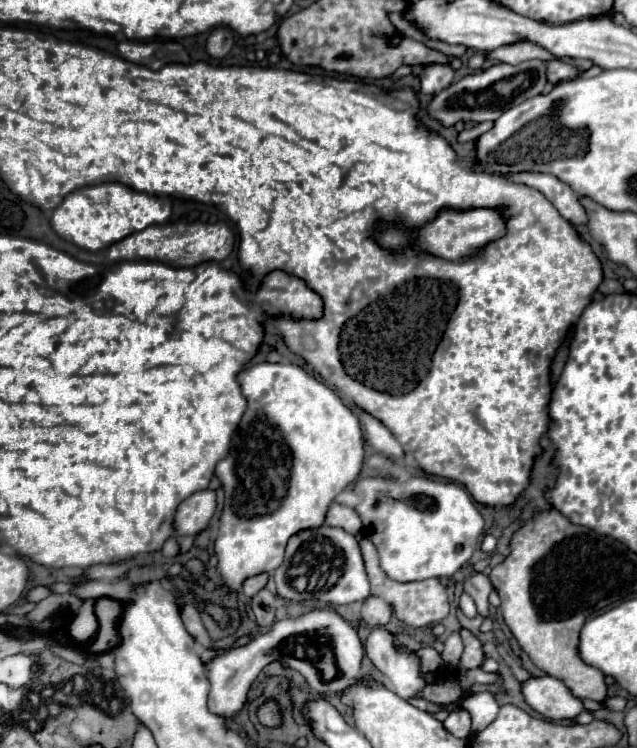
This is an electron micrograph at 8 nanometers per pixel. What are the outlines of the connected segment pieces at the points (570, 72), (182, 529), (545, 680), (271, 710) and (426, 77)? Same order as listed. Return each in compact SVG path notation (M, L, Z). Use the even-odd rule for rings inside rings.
M558 58L554 60L548 60L546 62L546 76L548 76L548 82L552 86L558 86L560 82L566 82L566 80L574 80L582 74L584 70L578 68L578 66L572 66L568 62L562 62Z
M202 490L188 496L176 508L176 514L172 520L174 534L188 536L188 534L200 532L202 528L206 528L214 510L216 510L216 494L212 490Z
M554 676L528 678L522 682L522 694L526 704L550 720L572 720L584 706L574 698L562 680Z
M268 702L268 704L264 704L264 706L260 708L258 716L260 716L260 722L262 722L264 726L278 726L278 724L280 724L278 706L276 706L274 702Z
M428 64L422 70L422 92L440 92L450 86L454 70L448 64Z

